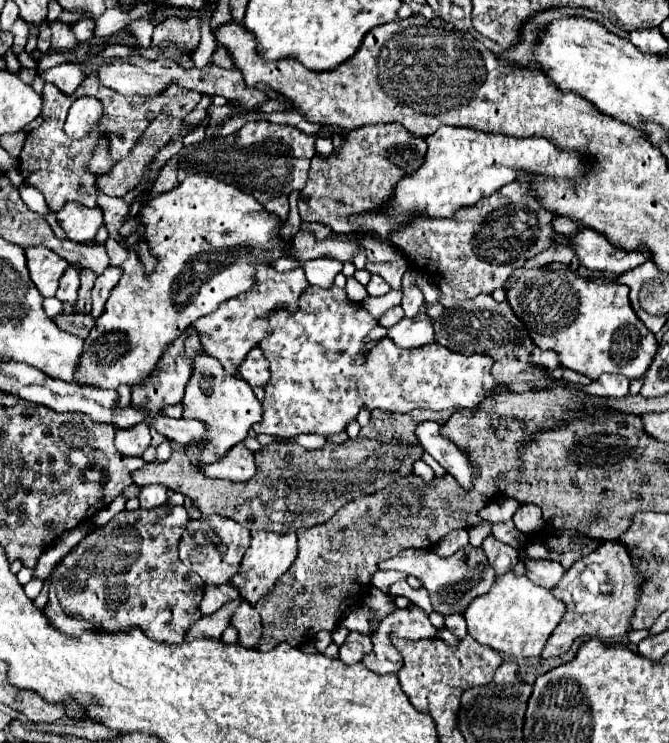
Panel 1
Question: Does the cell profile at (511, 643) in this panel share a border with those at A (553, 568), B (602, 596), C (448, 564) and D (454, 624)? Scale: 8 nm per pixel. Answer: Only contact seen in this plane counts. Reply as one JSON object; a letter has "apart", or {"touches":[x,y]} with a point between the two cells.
{"A":{"touches":[536,583]},"B":{"touches":[558,623]},"C":{"touches":[477,596]},"D":{"touches":[465,623]}}

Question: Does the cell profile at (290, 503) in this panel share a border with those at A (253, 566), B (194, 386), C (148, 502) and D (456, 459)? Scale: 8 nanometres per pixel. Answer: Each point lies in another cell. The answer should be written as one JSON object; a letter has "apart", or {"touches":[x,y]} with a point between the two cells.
{"A":{"touches":[259,529]},"B":{"touches":[190,459]},"C":{"touches":[155,484]},"D":{"touches":[416,435]}}

